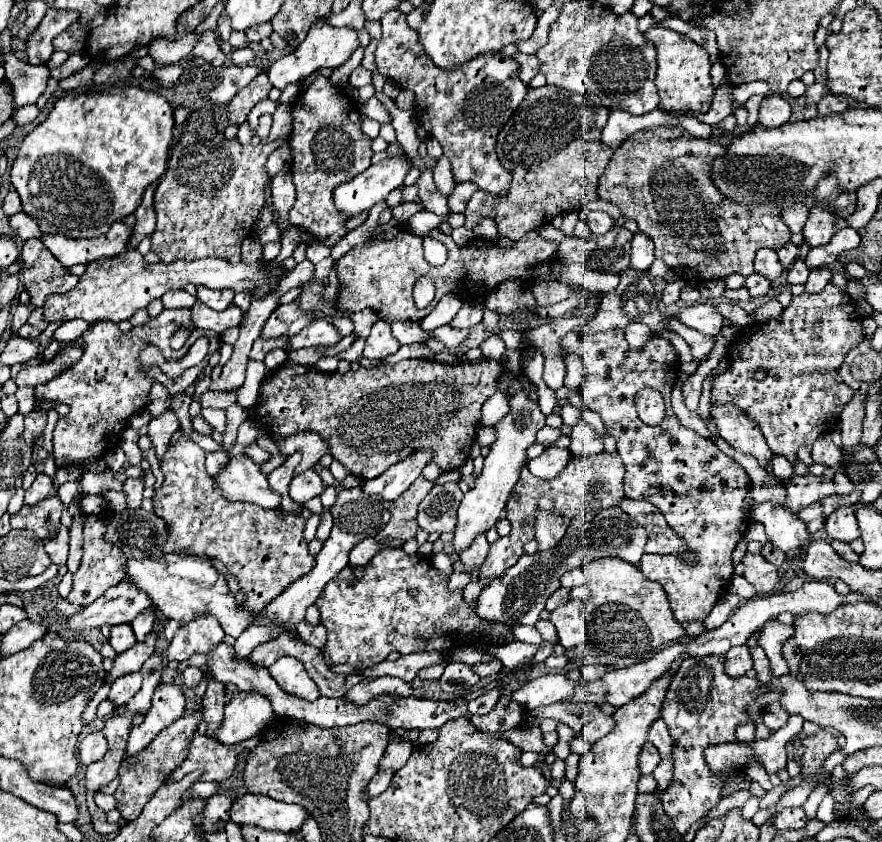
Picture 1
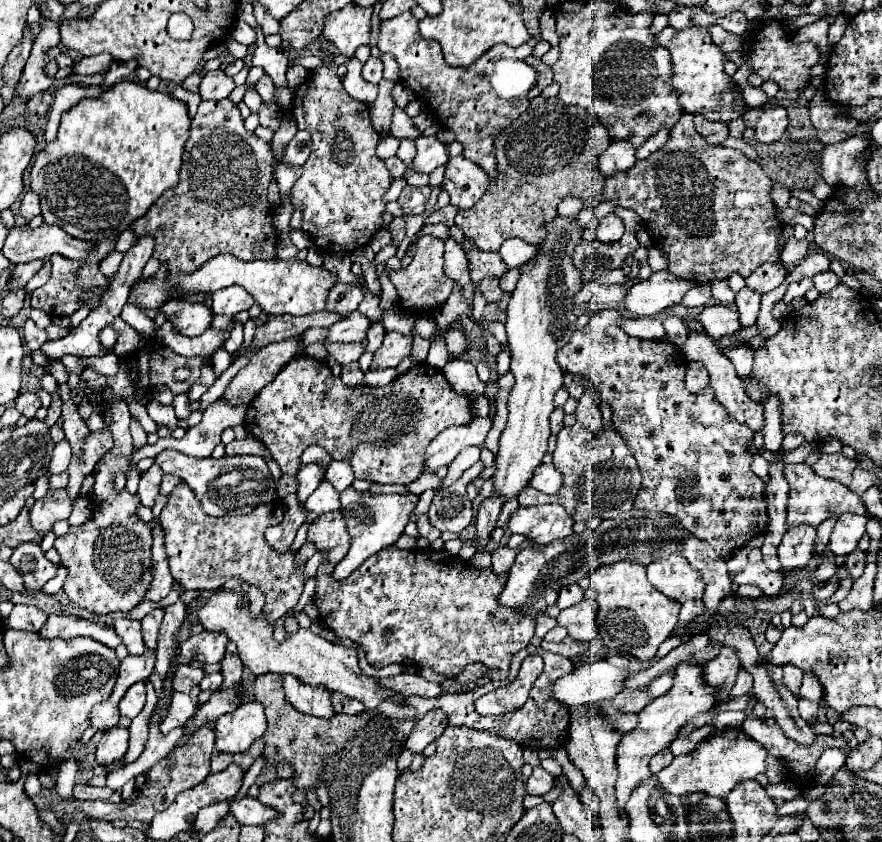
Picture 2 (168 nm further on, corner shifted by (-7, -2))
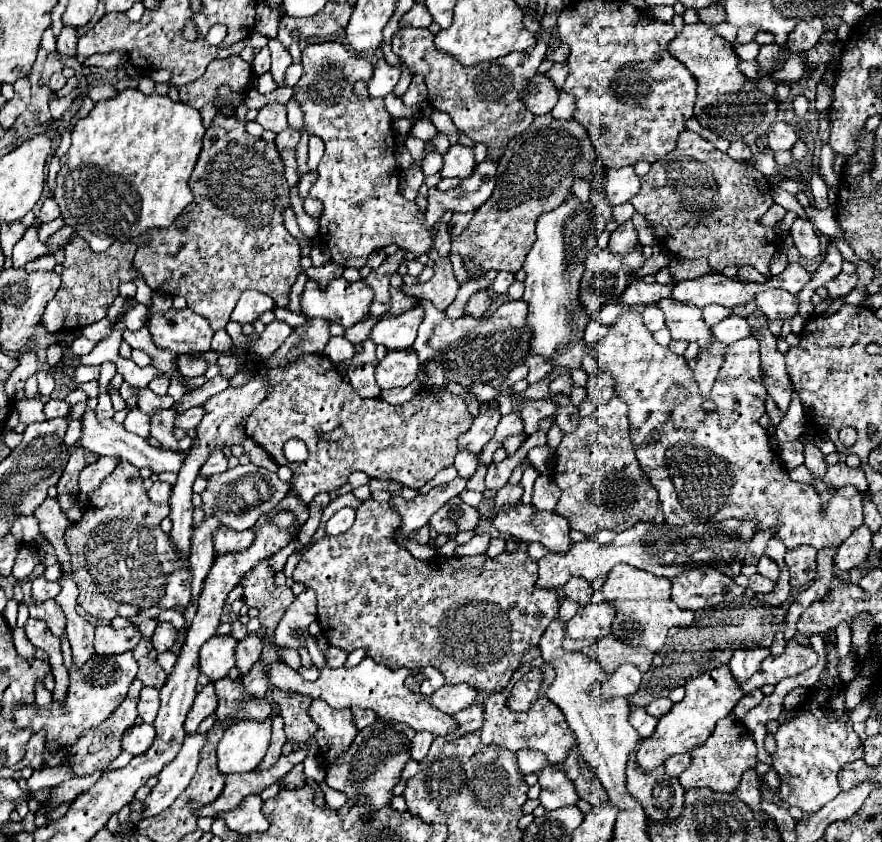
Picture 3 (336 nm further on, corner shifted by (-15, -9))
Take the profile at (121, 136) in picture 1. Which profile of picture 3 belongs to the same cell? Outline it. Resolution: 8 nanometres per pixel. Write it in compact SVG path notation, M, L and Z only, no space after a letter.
M128 88L110 100L96 102L90 114L76 122L72 130L72 146L60 158L62 168L56 176L52 196L62 210L64 224L72 226L78 236L86 238L90 248L96 252L108 250L116 240L128 242L150 228L170 226L194 198L188 178L198 160L204 132L206 128L202 126L200 112L196 108L174 102L156 92L144 96L138 88Z

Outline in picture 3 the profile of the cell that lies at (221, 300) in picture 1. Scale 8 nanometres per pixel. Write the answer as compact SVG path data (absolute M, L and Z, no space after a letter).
M246 290L242 292L240 300L236 302L232 314L230 314L230 320L232 322L238 322L238 324L246 324L246 322L254 322L258 320L258 316L266 310L272 310L274 308L274 302L268 294L262 294L262 292L254 292L254 290Z

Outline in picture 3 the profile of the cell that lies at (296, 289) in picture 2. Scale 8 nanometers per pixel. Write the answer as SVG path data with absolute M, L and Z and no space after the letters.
M332 278L324 288L316 282L316 280L308 280L306 286L304 286L304 292L300 294L300 312L308 318L324 318L324 320L330 320L330 322L336 322L344 328L360 322L366 314L368 314L368 308L370 308L370 302L372 302L372 290L366 286L364 280L360 282L348 282L344 278Z

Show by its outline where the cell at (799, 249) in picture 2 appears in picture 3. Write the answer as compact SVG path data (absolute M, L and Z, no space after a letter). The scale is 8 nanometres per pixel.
M798 218L792 228L792 238L794 238L794 246L798 248L800 256L808 258L808 260L814 260L818 254L820 254L820 240L816 236L816 230L814 226L810 224L810 220L806 218Z

